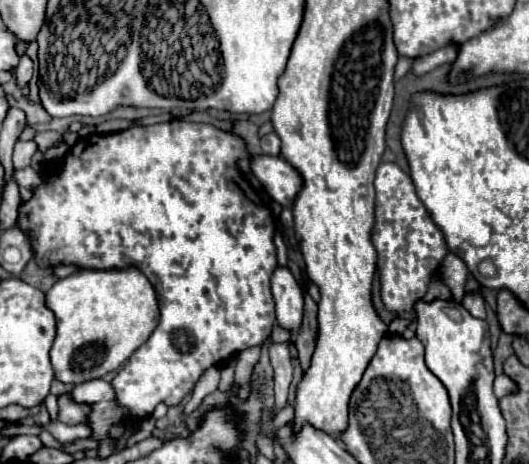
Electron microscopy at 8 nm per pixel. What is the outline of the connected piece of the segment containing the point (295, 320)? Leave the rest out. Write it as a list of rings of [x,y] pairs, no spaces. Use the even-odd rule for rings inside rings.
[[[278,267],[270,279],[272,297],[276,303],[276,319],[288,331],[298,331],[302,323],[302,291],[288,267]]]

